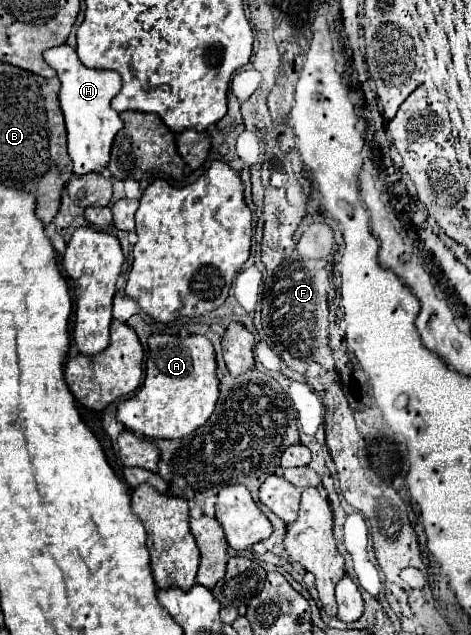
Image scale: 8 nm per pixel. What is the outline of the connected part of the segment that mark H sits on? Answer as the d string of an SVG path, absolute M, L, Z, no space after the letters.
M60 44L56 48L48 48L44 52L44 60L48 66L52 66L62 82L58 98L60 108L64 112L66 130L68 130L68 154L74 164L74 174L82 176L88 172L102 172L108 166L110 158L110 146L116 136L116 132L122 128L120 114L112 110L110 100L120 92L122 80L112 70L100 70L100 68L88 68L80 62L74 48L68 44Z

